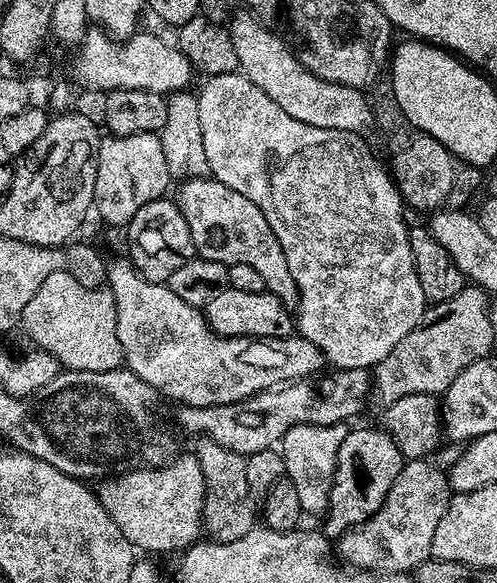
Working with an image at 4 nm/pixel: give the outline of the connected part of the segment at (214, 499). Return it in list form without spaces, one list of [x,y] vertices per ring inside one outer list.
[[[198,436],[194,441],[196,443],[193,447],[193,454],[199,459],[204,479],[205,502],[203,503],[203,515],[201,516],[204,532],[216,542],[243,539],[243,535],[247,535],[247,531],[254,529],[255,522],[259,517],[251,491],[247,491],[245,457],[215,443],[210,437]]]

